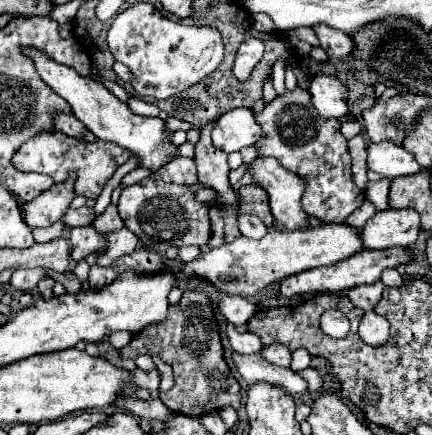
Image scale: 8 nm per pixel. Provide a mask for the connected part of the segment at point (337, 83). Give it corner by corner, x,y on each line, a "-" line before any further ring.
317,74
309,84
311,100
323,118
341,118
349,112
347,86
331,74

